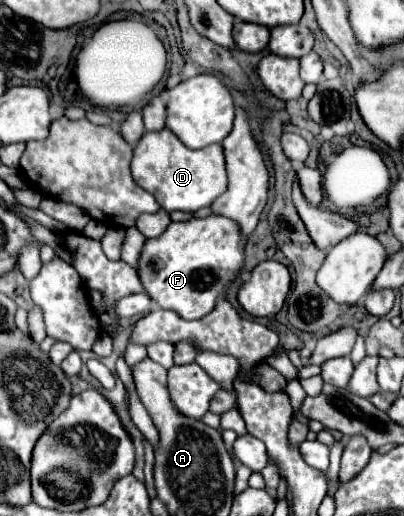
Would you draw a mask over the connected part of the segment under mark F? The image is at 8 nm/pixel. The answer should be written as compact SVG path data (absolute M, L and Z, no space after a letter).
M211 214L207 218L171 222L161 236L147 238L137 266L145 294L163 310L173 310L185 320L209 314L225 284L237 276L243 264L241 234L235 226L233 220Z

